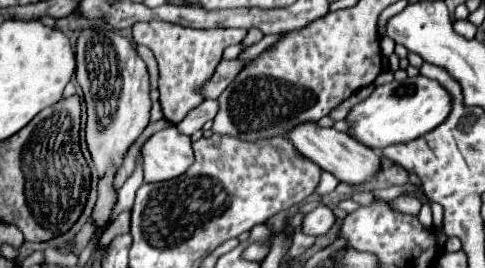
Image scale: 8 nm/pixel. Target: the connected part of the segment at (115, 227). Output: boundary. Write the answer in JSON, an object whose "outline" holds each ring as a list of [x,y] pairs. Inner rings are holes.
{"outline":[[[121,212],[117,216],[117,220],[113,220],[109,224],[108,229],[104,232],[100,239],[100,245],[108,245],[115,236],[123,234],[123,232],[129,232],[129,212]]]}

